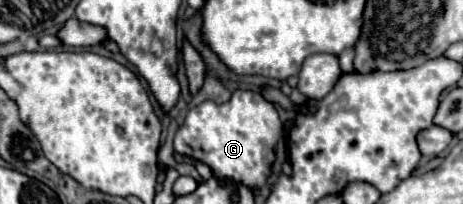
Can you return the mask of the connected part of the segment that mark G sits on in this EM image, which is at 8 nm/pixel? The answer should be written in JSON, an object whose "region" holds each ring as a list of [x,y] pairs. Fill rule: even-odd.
{"region":[[[237,89],[223,105],[205,101],[191,111],[177,129],[173,141],[175,151],[207,163],[217,177],[231,177],[235,183],[263,187],[269,175],[269,165],[275,159],[273,147],[283,131],[275,105],[257,91]],[[187,145],[191,153],[187,153]]]}

